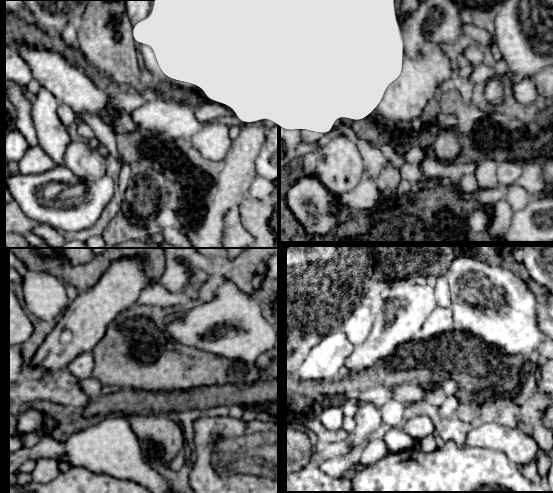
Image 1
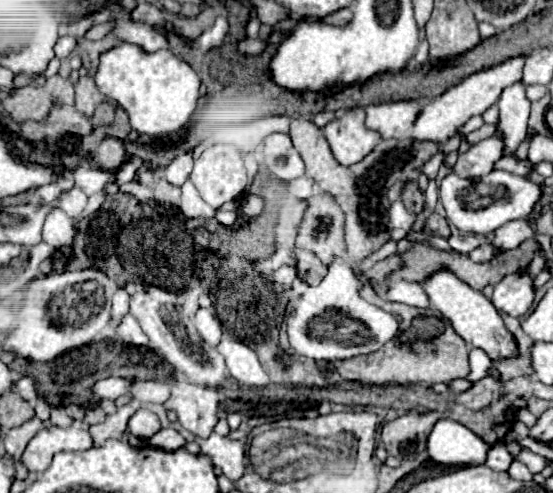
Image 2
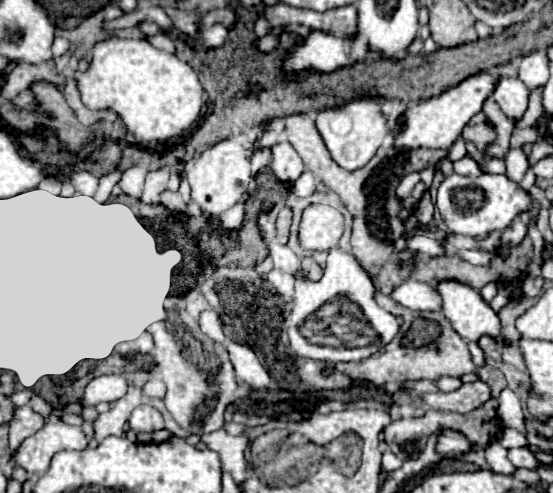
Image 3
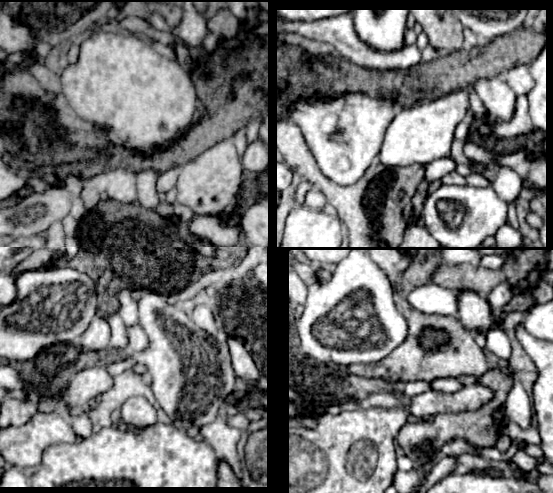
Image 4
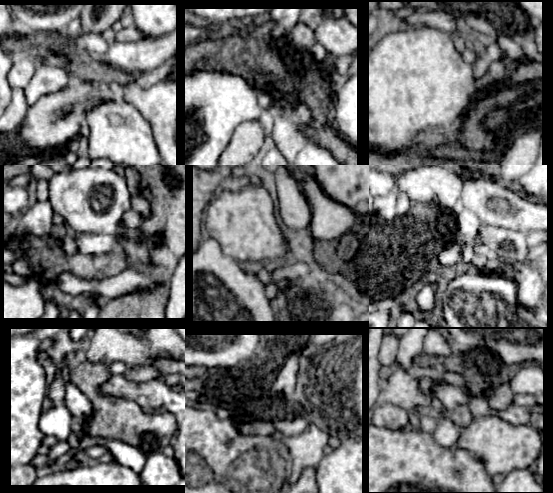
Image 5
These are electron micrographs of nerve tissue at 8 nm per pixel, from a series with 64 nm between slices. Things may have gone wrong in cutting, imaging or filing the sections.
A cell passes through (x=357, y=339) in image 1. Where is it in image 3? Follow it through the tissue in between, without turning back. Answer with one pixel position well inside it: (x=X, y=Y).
(x=209, y=322)

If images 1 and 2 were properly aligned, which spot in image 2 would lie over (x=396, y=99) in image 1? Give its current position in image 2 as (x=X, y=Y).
(x=160, y=105)

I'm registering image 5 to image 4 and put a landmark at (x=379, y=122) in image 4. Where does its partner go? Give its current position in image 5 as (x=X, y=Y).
(x=157, y=117)

